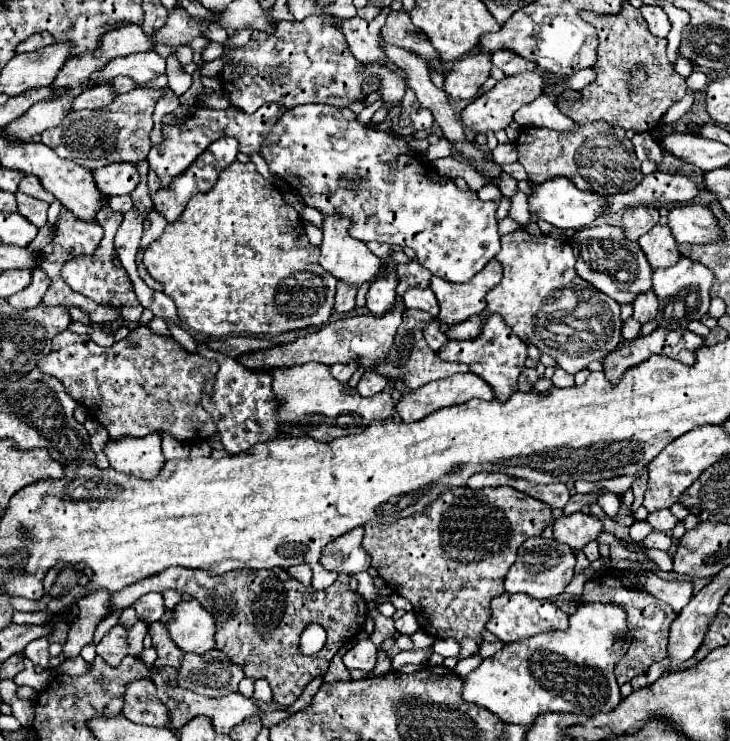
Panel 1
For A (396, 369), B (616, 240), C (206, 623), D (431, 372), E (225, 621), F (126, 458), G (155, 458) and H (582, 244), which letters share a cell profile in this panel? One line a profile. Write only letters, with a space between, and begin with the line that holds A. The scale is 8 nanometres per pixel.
A D
B H
C
E
F G

